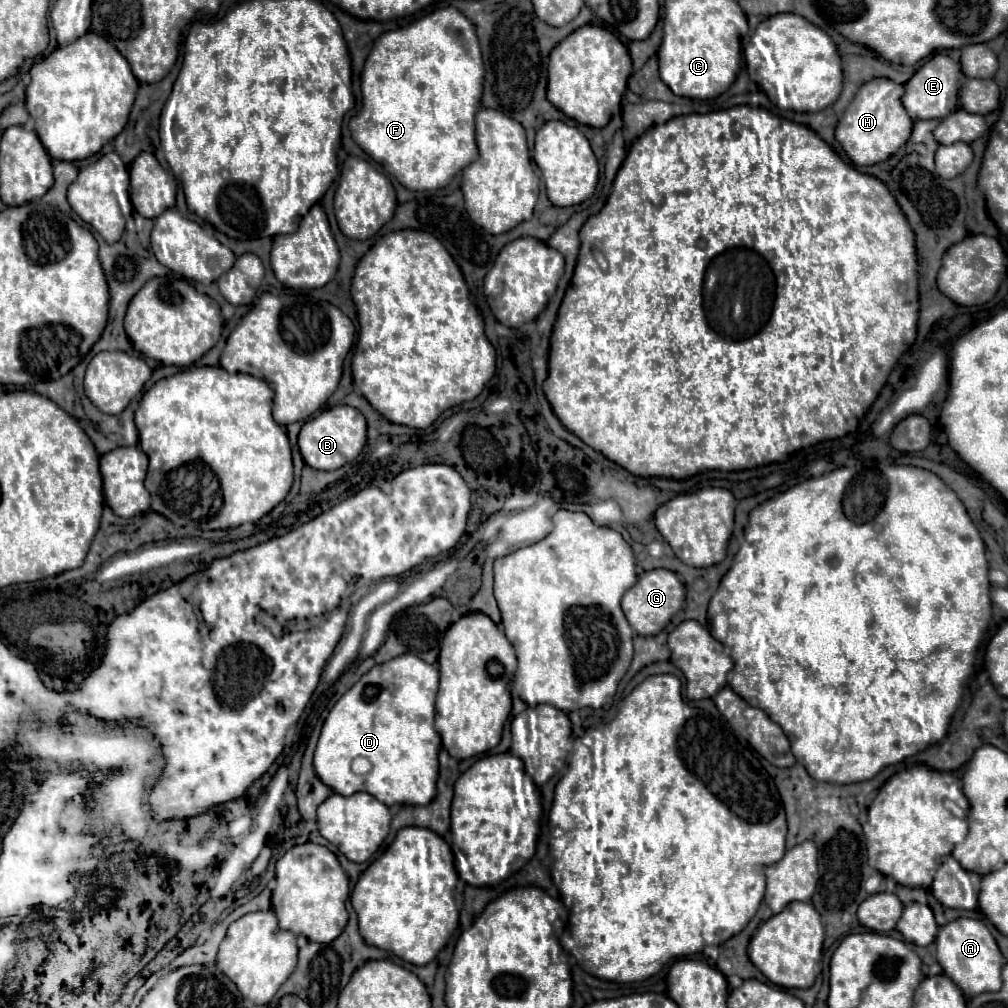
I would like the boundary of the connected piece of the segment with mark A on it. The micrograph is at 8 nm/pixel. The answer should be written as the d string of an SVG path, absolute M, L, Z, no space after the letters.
M957 918L939 928L937 960L943 966L945 974L963 990L965 996L977 996L983 992L997 992L1001 988L1001 968L1005 958L991 936L989 928L981 920Z

